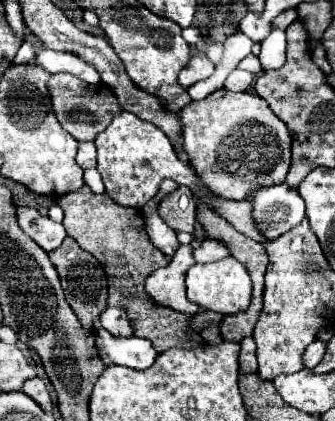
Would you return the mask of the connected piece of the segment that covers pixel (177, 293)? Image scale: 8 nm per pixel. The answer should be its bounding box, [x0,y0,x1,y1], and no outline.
[146,244,200,316]

